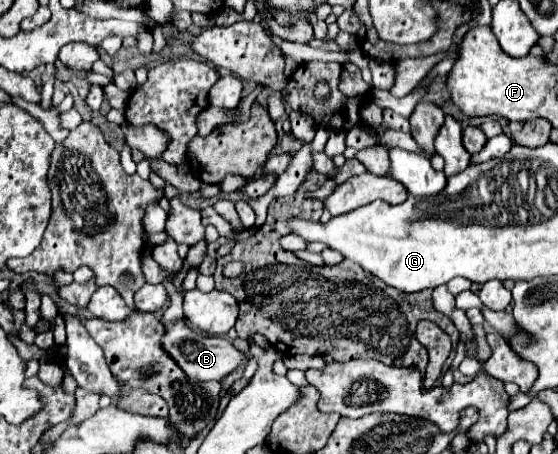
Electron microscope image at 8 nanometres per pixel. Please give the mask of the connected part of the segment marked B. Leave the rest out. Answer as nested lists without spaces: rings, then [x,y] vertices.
[[[171,285],[169,289],[169,309],[163,313],[161,323],[165,323],[165,339],[161,341],[165,351],[169,351],[169,355],[177,361],[177,365],[185,371],[185,375],[189,379],[195,381],[221,381],[223,377],[227,377],[229,373],[233,373],[237,367],[245,365],[249,361],[249,353],[243,353],[239,349],[233,347],[233,343],[225,337],[209,337],[209,335],[201,335],[189,327],[183,325],[183,311],[181,311],[181,303],[183,303],[183,295],[175,291],[175,287]]]

